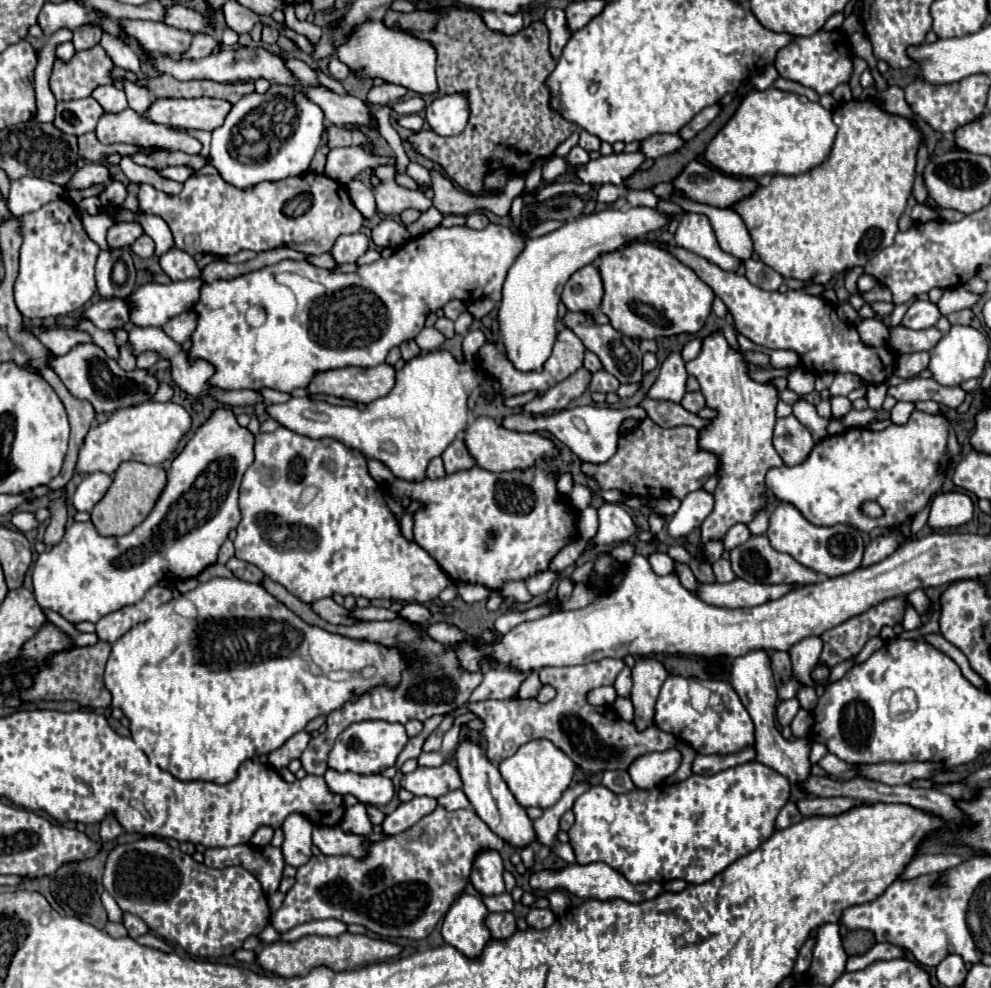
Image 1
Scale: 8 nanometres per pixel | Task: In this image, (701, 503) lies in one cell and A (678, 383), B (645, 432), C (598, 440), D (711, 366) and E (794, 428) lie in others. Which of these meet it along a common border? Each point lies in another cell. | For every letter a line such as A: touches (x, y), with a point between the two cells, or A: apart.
A: apart
B: touches (692, 491)
C: apart
D: touches (711, 510)
E: apart

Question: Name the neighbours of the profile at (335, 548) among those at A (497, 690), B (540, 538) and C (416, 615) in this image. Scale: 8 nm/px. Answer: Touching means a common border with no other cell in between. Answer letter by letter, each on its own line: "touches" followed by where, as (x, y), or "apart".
A: apart
B: touches (435, 560)
C: touches (416, 602)

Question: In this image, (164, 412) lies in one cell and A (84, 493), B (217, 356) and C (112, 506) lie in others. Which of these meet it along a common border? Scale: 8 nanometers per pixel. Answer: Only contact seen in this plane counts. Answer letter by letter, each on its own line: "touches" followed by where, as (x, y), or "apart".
A: touches (99, 471)
B: apart
C: touches (138, 462)

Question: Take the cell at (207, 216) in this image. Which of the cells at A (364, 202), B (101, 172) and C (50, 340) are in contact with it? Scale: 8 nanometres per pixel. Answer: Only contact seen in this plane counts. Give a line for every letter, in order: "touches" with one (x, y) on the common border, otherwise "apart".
A: touches (353, 203)
B: apart
C: apart

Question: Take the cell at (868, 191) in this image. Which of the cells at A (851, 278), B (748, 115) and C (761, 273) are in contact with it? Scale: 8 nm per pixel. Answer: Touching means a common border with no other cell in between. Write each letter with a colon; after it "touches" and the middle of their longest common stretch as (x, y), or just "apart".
A: touches (852, 266)
B: touches (818, 163)
C: touches (772, 268)

